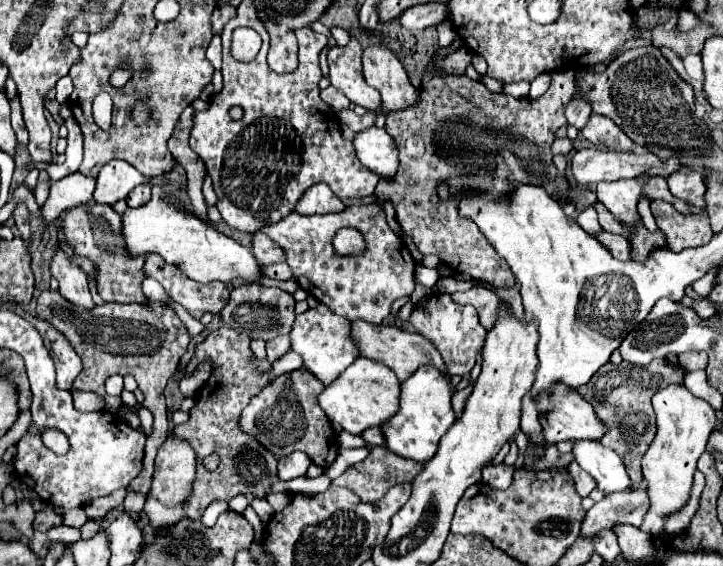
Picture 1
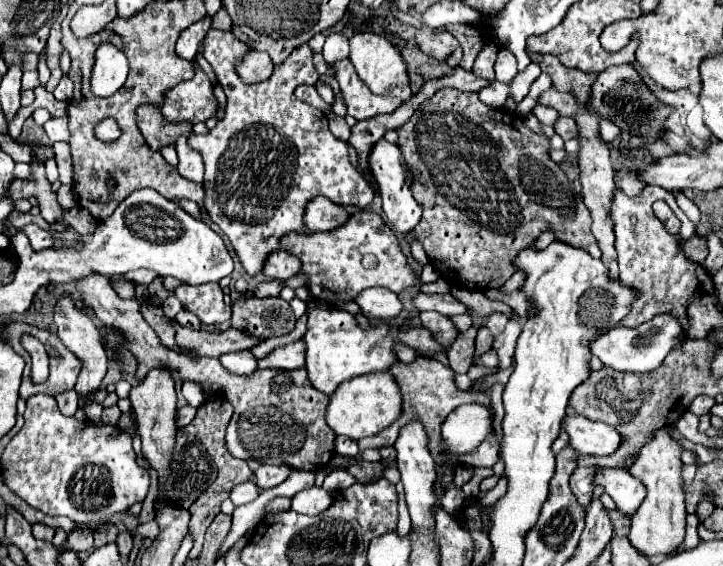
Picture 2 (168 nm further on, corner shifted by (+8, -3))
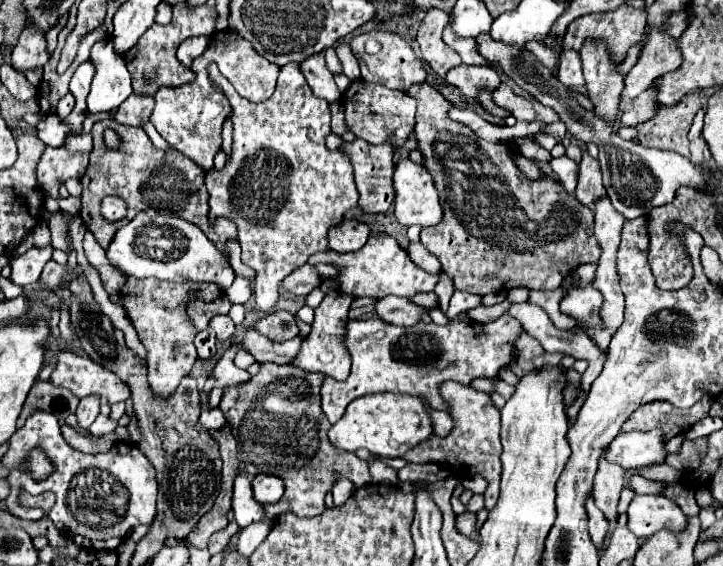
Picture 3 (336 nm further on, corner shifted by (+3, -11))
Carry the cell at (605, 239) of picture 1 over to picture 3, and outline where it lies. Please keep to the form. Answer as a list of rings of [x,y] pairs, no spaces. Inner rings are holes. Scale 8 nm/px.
[[[428,83],[412,85],[408,95],[418,101],[416,111],[416,143],[424,157],[424,167],[430,169],[434,187],[444,209],[442,221],[434,227],[422,229],[420,243],[442,263],[442,271],[454,279],[460,291],[486,295],[496,291],[510,291],[514,287],[528,289],[558,289],[564,275],[580,263],[598,263],[600,247],[592,235],[594,215],[574,195],[570,195],[556,179],[542,173],[540,179],[528,179],[516,167],[516,151],[510,143],[486,143],[468,125],[452,121],[448,111],[452,101],[442,97]]]

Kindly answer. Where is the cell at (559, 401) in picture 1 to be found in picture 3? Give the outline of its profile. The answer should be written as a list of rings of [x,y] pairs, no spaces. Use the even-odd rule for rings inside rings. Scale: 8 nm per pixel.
[[[632,431],[632,433],[620,433],[614,437],[610,445],[604,447],[604,457],[610,459],[610,463],[616,463],[624,469],[632,467],[646,467],[652,463],[662,463],[666,457],[664,451],[664,439],[660,435],[662,431]]]

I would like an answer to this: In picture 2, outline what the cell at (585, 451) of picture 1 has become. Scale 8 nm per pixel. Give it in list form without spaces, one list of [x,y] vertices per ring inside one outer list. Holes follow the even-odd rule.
[[[597,467],[595,485],[603,485],[605,493],[609,493],[613,497],[619,511],[627,517],[631,517],[639,509],[639,505],[643,503],[643,499],[647,495],[645,485],[639,479],[635,479],[633,475],[629,475],[629,471],[625,471],[625,469]]]

